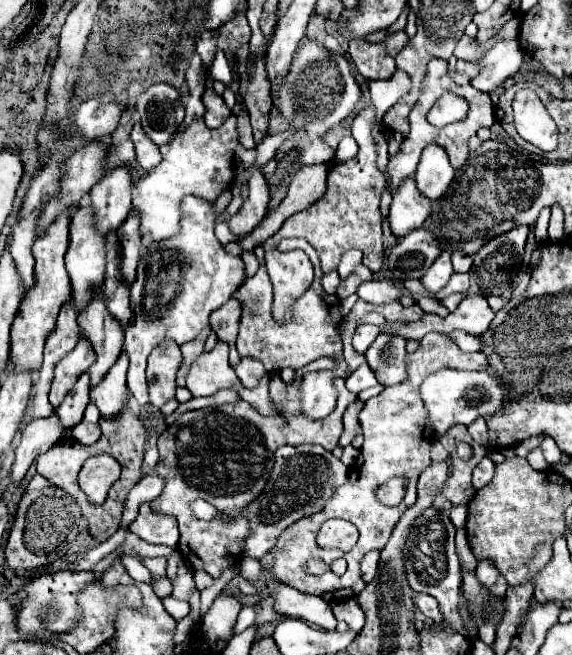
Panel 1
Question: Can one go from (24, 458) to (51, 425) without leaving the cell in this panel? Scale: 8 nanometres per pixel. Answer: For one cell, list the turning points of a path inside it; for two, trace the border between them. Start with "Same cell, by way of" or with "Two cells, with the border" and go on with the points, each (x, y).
Same cell, by way of (34, 442)

